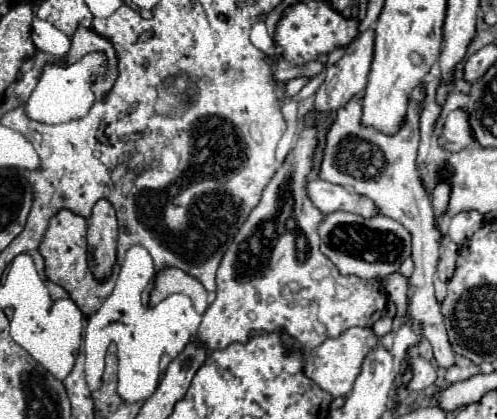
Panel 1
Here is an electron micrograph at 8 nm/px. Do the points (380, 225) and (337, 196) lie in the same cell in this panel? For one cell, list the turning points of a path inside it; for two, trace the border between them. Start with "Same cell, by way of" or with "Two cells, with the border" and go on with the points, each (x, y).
Two cells, with the border (324, 215), (329, 215), (336, 211), (345, 211), (364, 216), (365, 218), (374, 218), (380, 213)

